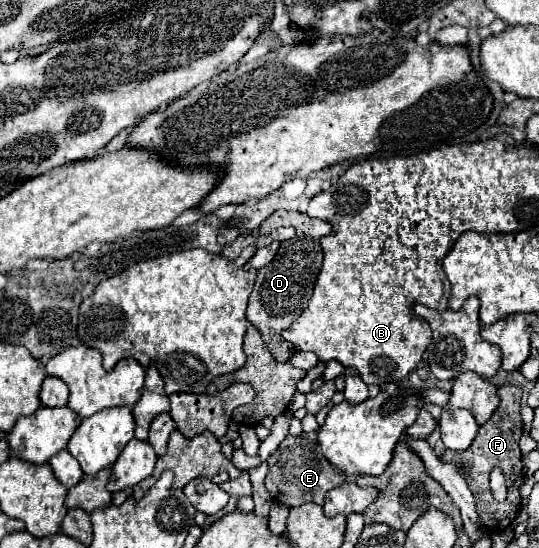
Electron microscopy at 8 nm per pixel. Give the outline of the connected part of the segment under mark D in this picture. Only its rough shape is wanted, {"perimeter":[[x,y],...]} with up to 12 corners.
{"perimeter":[[312,237],[280,243],[262,267],[246,319],[280,361],[282,329],[308,305],[322,247]]}

